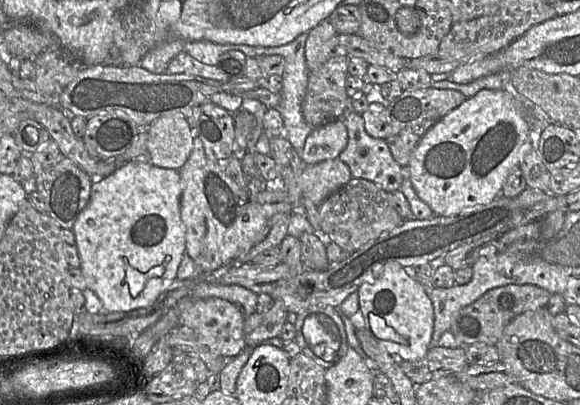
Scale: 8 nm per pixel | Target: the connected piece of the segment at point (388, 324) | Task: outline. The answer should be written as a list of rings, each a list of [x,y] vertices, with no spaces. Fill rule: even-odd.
[[[395,262],[385,264],[381,274],[363,283],[357,293],[365,330],[379,346],[403,361],[416,361],[426,355],[434,327],[432,301],[421,284],[411,278],[402,265]]]

